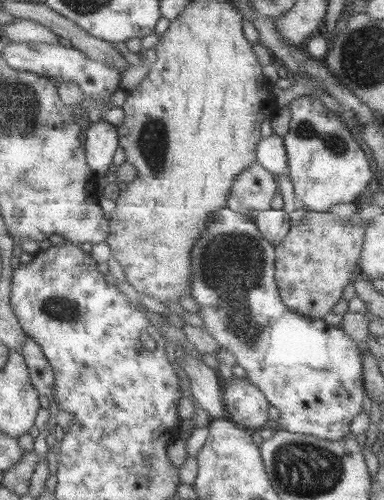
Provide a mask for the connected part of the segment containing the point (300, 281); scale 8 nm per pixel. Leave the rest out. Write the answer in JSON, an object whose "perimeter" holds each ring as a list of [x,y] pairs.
{"perimeter":[[[309,211],[301,225],[292,227],[285,242],[278,246],[277,272],[283,300],[289,308],[314,319],[323,319],[333,310],[362,256],[366,230],[367,224],[358,211],[345,218],[329,211]]]}

